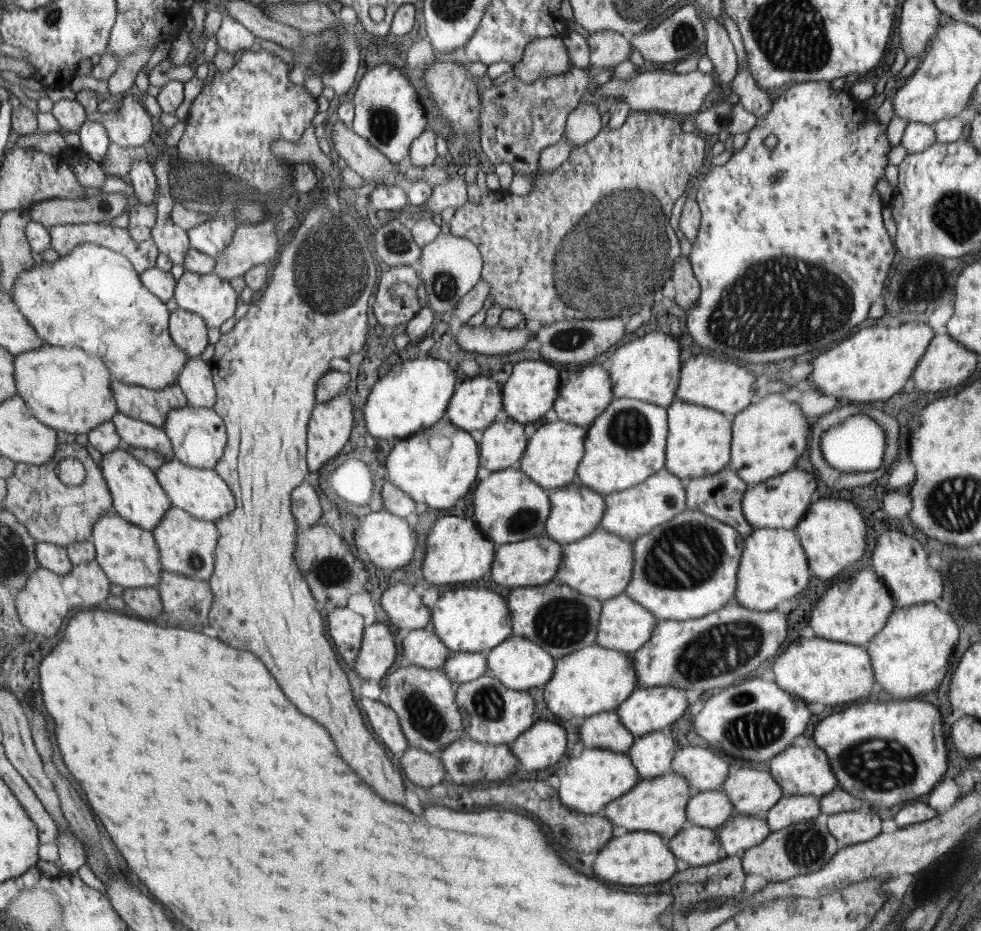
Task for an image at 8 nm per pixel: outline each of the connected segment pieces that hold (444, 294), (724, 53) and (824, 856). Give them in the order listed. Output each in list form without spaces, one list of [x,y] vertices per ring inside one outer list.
[[[452,233],[438,235],[432,243],[423,247],[422,258],[419,260],[419,275],[427,293],[428,306],[446,317],[446,313],[458,304],[460,298],[482,279],[483,267],[484,258],[481,256],[481,250],[473,241],[466,237],[454,236]]]
[[[703,12],[706,28],[706,42],[704,54],[710,58],[714,71],[713,75],[723,83],[731,82],[736,77],[738,68],[738,56],[730,41],[728,32],[720,24],[717,18]]]
[[[822,813],[816,819],[794,823],[770,833],[764,843],[749,848],[741,855],[743,871],[748,875],[759,874],[768,881],[780,882],[820,870],[840,849],[838,841],[828,830],[828,817],[829,815]]]

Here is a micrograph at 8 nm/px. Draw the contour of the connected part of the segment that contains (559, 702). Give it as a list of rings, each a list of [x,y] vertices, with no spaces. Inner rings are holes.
[[[590,645],[558,660],[553,678],[544,685],[546,708],[564,720],[584,720],[621,706],[639,688],[632,653]]]

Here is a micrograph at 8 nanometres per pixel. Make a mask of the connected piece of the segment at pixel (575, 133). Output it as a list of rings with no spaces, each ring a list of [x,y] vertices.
[[[586,98],[568,114],[564,138],[577,146],[586,144],[603,130],[600,120],[602,116],[598,112],[598,106]]]

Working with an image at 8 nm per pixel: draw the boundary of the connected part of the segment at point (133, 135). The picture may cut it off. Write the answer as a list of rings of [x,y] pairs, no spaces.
[[[131,95],[124,96],[118,106],[108,113],[87,114],[86,121],[102,123],[109,132],[111,142],[124,148],[146,144],[154,132],[150,114]]]

